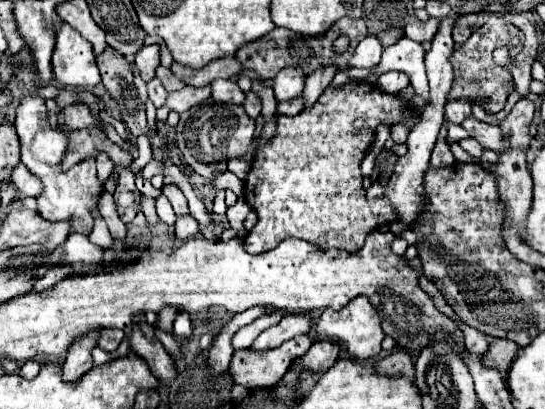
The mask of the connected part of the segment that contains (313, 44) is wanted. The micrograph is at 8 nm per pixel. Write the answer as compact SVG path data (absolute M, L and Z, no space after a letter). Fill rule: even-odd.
M341 19L339 23L335 23L325 35L321 37L305 37L305 35L299 35L299 33L293 33L289 29L283 29L283 27L275 27L269 35L261 37L255 45L247 45L243 49L239 49L239 53L235 53L235 59L243 65L243 69L247 71L255 71L261 79L273 79L277 75L277 71L281 71L285 65L291 65L295 67L299 73L303 75L311 75L313 71L317 71L319 67L323 65L335 65L339 71L347 71L349 67L349 59L357 47L357 43L367 35L367 27L365 27L365 21L363 19ZM337 35L347 35L351 45L345 53L341 55L335 55L331 45L333 41L337 39Z

